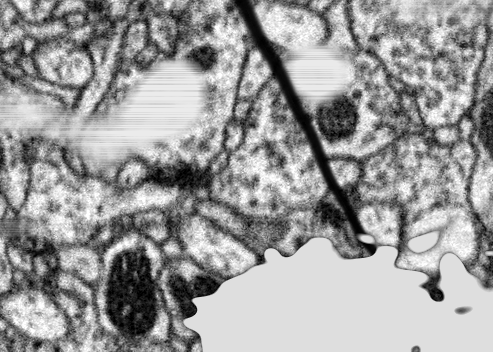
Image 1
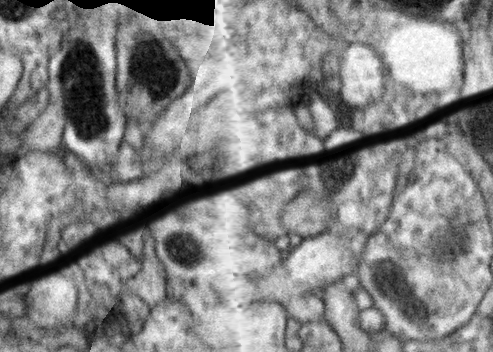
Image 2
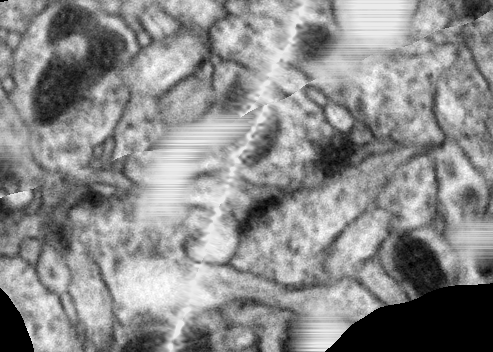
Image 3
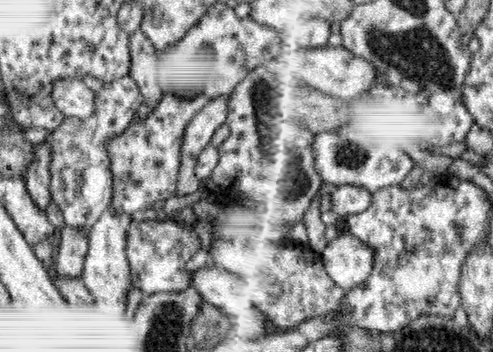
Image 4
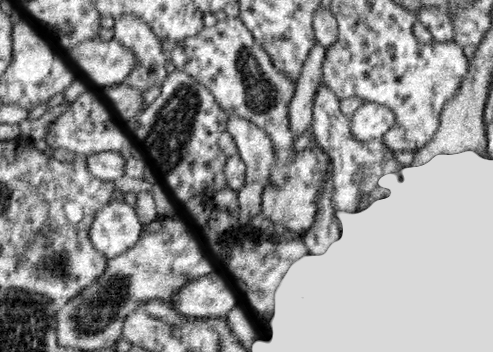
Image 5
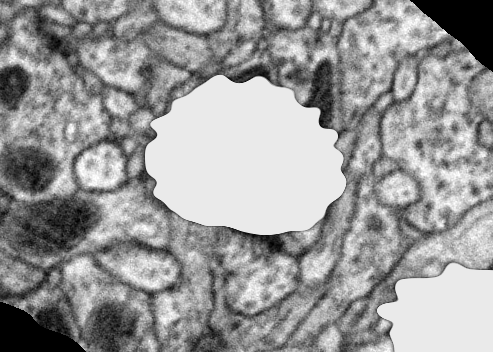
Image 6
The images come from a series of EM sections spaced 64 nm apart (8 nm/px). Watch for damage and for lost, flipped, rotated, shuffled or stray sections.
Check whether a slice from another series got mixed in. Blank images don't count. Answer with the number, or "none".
none

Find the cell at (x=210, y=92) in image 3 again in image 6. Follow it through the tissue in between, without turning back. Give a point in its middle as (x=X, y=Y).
(x=184, y=51)

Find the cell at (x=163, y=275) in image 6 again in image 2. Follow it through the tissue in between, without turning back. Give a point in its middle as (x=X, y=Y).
(x=179, y=120)

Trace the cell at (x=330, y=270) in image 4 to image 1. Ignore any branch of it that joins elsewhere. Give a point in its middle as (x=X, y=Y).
(x=376, y=226)

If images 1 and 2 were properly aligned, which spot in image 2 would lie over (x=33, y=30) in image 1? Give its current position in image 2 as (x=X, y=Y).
(x=28, y=350)

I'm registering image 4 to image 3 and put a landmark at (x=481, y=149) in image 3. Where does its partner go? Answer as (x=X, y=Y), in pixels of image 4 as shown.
(x=75, y=231)

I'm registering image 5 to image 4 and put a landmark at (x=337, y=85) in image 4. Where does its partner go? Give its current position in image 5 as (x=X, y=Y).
(x=102, y=75)

